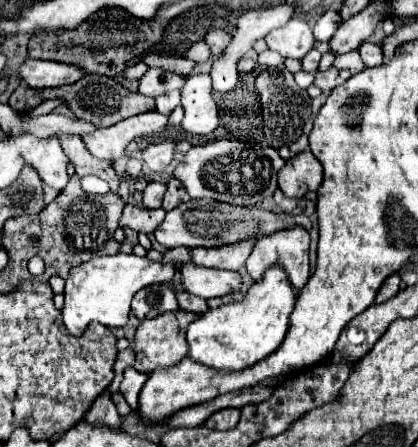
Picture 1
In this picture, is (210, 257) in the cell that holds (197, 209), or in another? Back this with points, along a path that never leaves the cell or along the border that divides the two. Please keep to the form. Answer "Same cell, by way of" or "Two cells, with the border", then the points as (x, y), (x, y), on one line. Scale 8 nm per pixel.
Two cells, with the border (191, 249), (197, 247), (225, 247), (226, 244), (241, 243), (241, 241), (253, 238), (257, 239)

